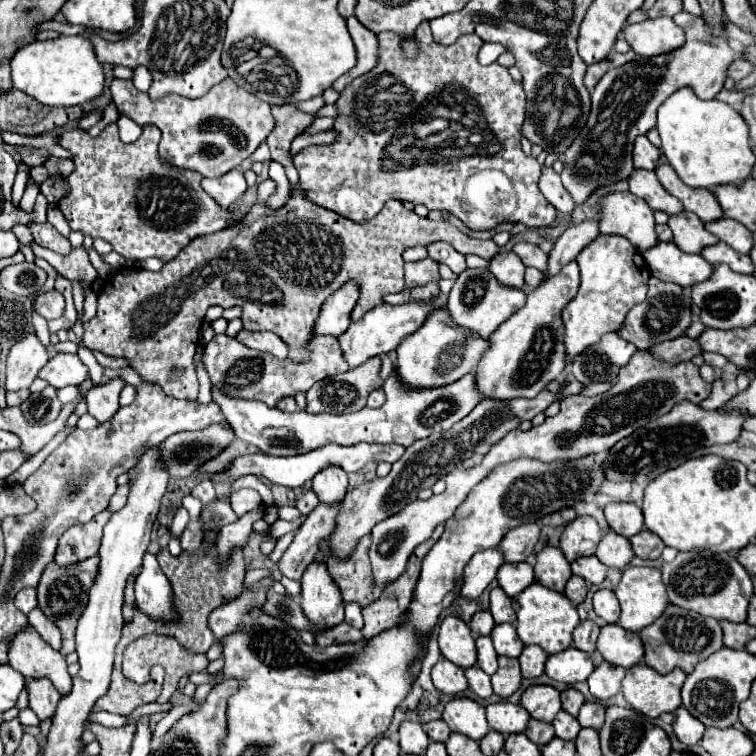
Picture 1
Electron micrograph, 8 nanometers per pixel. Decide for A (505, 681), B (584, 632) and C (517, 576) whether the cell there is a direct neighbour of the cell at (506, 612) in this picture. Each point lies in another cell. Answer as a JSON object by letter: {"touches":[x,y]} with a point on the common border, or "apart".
{"A":"apart","B":"apart","C":{"touches":[505,592]}}

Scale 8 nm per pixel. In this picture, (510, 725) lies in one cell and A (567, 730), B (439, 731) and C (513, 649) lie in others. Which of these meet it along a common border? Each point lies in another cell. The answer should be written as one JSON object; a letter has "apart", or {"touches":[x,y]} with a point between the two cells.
{"A":"apart","B":"apart","C":"apart"}

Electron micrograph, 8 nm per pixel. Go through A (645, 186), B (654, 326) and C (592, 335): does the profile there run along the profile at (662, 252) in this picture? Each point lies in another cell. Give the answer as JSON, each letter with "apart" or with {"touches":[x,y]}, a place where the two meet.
{"A":"apart","B":{"touches":[667,281]},"C":{"touches":[646,263]}}

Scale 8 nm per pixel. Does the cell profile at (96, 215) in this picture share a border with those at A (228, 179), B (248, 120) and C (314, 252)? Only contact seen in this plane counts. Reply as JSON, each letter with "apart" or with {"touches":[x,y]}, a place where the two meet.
{"A":{"touches":[211,196]},"B":{"touches":[167,160]},"C":{"touches":[200,236]}}

